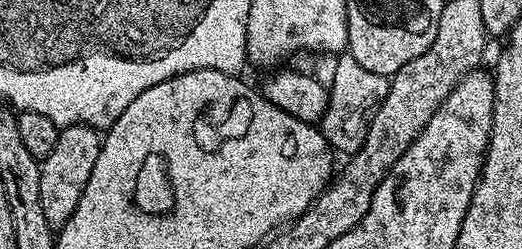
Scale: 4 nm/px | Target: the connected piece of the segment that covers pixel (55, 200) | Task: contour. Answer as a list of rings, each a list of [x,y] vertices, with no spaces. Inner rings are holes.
[[[66,126],[58,133],[51,156],[40,159],[39,196],[43,199],[43,216],[47,216],[47,224],[60,228],[71,220],[71,212],[75,212],[75,204],[79,204],[83,188],[87,188],[91,168],[95,168],[95,160],[99,160],[102,141],[102,135],[91,126]]]

